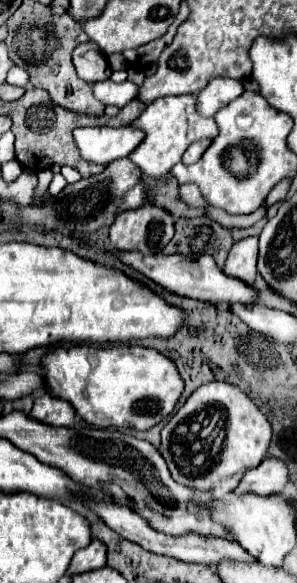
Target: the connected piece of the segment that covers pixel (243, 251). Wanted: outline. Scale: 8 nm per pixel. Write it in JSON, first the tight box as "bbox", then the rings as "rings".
{"bbox":[222,238,258,284],"rings":[[[258,238],[238,240],[228,254],[228,260],[222,268],[226,276],[238,278],[246,284],[254,284],[256,278],[256,258],[258,258]]]}

